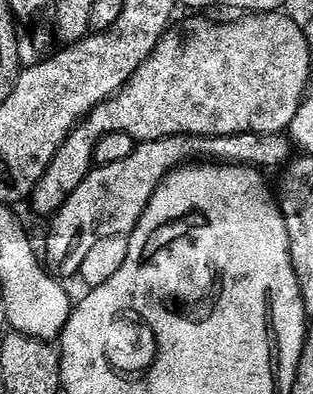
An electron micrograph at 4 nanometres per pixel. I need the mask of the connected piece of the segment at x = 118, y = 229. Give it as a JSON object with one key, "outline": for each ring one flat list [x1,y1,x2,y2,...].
{"outline":[[246,132,245,134,235,134,234,136,202,136,201,134,179,134,178,136,170,136,169,138,159,138,153,142,142,142,137,145,135,150,130,152,130,156,126,156,126,160,118,160,118,164,106,164,105,166,96,166,86,176,86,180,82,180,82,184,78,184,78,188,74,188,74,192,69,196,65,202,60,205,59,210,56,211,54,217,51,219,52,228,48,234,48,258,46,254,46,266,51,273,59,276,61,279,69,280,75,279,82,268,82,260,86,260,86,256,90,253,90,248,95,248,100,240,107,238,122,238,131,235,135,230,136,225,139,224,140,218,146,212,146,208,150,204,150,200,155,196,156,191,164,183,173,171,187,167,189,164,227,164,230,166,250,166,261,172,269,172,275,166,283,167,289,161,290,153,288,154,288,146,290,142,284,134,255,134,254,132]]}

